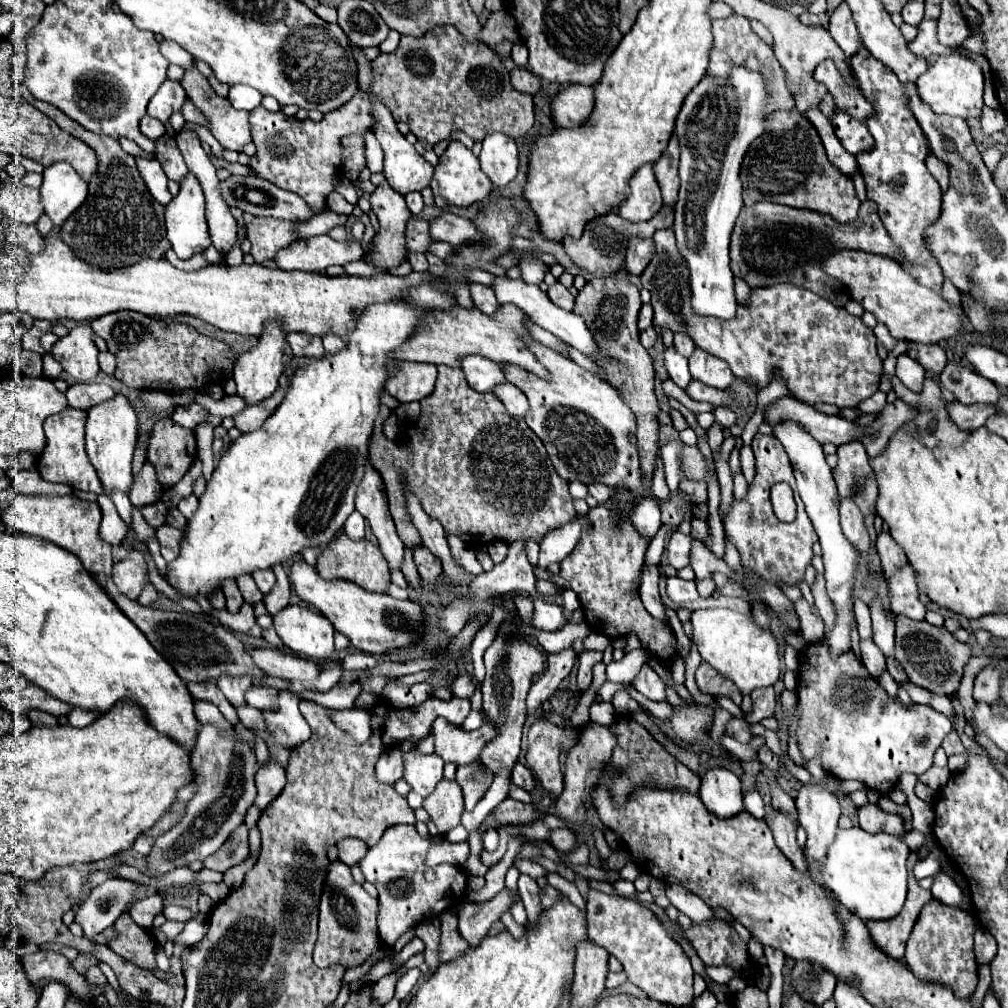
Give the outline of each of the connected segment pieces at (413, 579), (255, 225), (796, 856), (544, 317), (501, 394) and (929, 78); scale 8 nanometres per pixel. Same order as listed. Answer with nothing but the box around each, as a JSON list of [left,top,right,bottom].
[[401,547,419,591],[247,217,297,265],[769,811,807,873],[491,277,599,359],[493,383,529,417],[917,53,983,119]]

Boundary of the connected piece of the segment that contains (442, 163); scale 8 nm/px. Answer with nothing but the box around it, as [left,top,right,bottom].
[431,141,493,207]

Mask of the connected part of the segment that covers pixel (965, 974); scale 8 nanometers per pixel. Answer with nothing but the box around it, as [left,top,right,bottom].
[905,899,977,999]

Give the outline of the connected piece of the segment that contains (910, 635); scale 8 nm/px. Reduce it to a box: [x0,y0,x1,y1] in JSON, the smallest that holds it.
[895,615,971,695]

